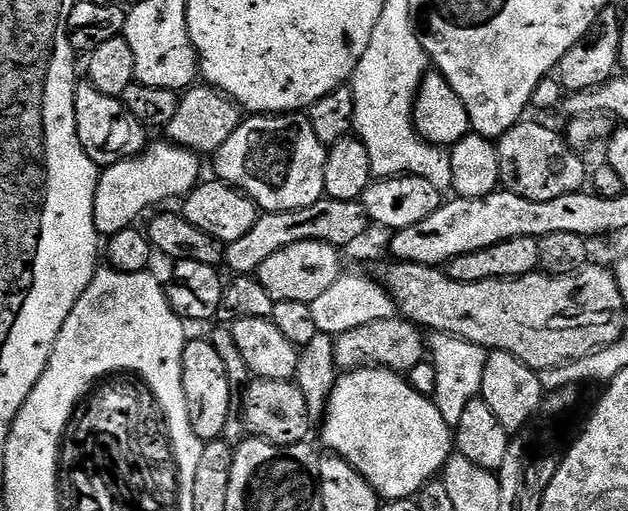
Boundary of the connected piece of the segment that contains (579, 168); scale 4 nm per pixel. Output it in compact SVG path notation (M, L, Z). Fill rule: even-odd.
M519 121L514 128L506 131L506 135L499 137L496 150L501 186L507 192L522 195L522 199L545 201L579 193L590 177L589 166L584 166L580 158L583 156L569 145L567 136L563 132L555 133L550 126L540 121Z

